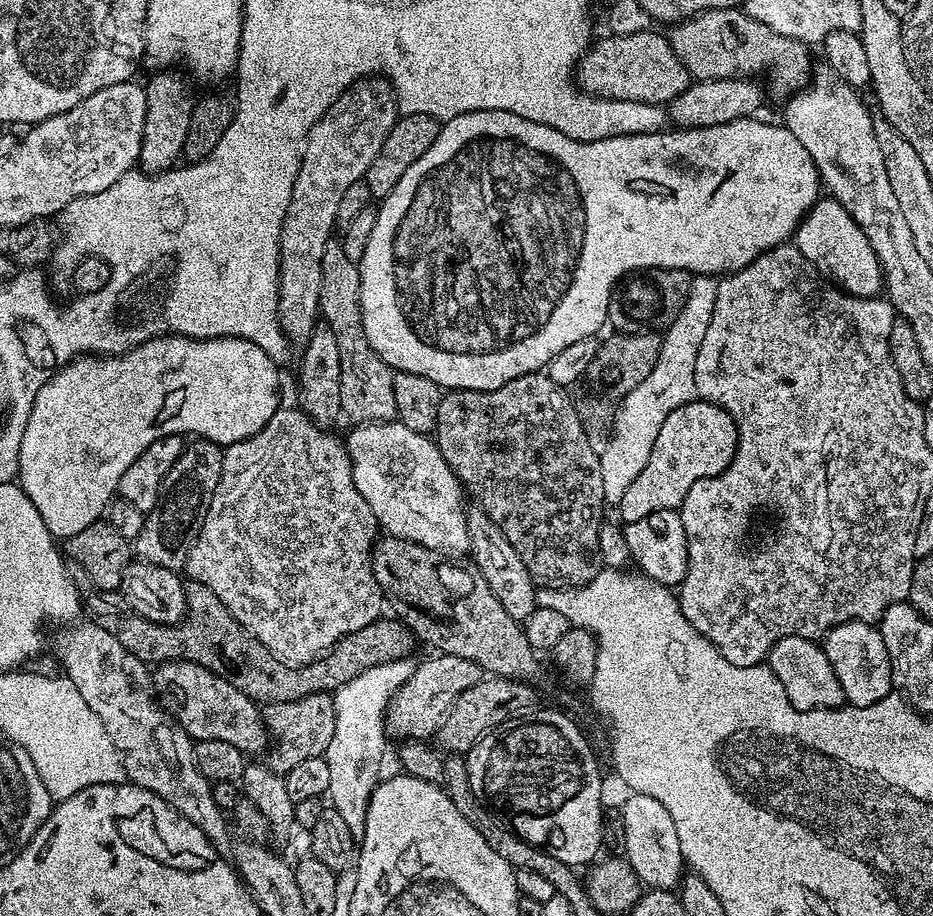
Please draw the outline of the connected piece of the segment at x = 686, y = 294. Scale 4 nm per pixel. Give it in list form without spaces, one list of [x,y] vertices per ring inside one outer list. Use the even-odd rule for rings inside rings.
[[[645,268],[624,277],[612,292],[608,307],[608,324],[616,332],[663,333],[674,318],[682,314],[686,298],[690,298],[693,273],[684,268]]]

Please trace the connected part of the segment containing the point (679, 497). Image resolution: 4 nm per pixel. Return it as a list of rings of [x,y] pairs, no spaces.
[[[699,398],[692,400],[686,406],[678,406],[678,410],[673,410],[670,418],[662,422],[662,430],[658,430],[658,438],[654,438],[654,450],[650,450],[650,459],[646,461],[642,474],[638,474],[638,478],[634,478],[630,486],[626,486],[626,494],[622,494],[622,502],[618,506],[621,516],[619,519],[624,524],[629,524],[638,522],[638,518],[646,518],[646,514],[654,514],[654,510],[679,509],[686,494],[690,494],[690,486],[694,486],[694,482],[722,474],[722,470],[730,466],[736,453],[737,442],[736,423],[724,408]]]

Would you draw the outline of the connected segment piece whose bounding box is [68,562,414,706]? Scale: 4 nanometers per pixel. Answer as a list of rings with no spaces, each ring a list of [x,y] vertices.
[[[69,563],[68,573],[80,595],[83,611],[89,612],[92,615],[89,617],[95,618],[103,630],[108,630],[118,638],[135,658],[144,660],[149,666],[179,660],[197,663],[198,666],[220,675],[261,706],[287,700],[301,700],[315,692],[335,694],[342,686],[346,686],[346,682],[350,682],[350,678],[358,678],[358,674],[370,670],[370,666],[402,660],[413,655],[412,629],[399,619],[381,618],[358,630],[353,636],[342,638],[319,660],[313,660],[311,664],[289,666],[274,658],[274,654],[270,654],[270,650],[266,650],[266,646],[262,646],[258,638],[251,636],[236,621],[234,614],[230,614],[218,594],[214,594],[210,586],[202,586],[202,582],[188,580],[185,583],[188,611],[184,613],[180,623],[159,624],[150,622],[150,618],[142,618],[142,614],[135,612],[119,591],[95,587],[90,574],[86,574],[80,564]]]

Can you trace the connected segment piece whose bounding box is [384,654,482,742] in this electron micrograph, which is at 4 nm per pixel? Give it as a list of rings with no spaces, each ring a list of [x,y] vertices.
[[[432,654],[429,660],[417,663],[410,678],[392,695],[392,703],[384,716],[384,730],[389,737],[397,736],[397,741],[427,741],[439,733],[446,714],[454,702],[482,679],[482,670],[474,662],[457,656]]]

